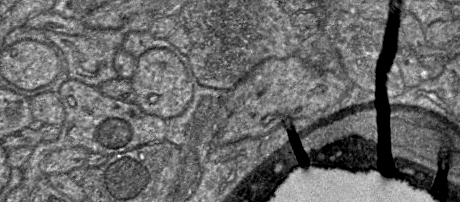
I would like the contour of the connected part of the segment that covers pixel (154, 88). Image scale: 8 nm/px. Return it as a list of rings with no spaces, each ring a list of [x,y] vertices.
[[[150,49],[143,53],[137,60],[137,67],[130,80],[136,95],[135,104],[146,114],[160,117],[164,120],[181,115],[193,97],[193,86],[188,78],[185,66],[179,58],[166,49]]]

